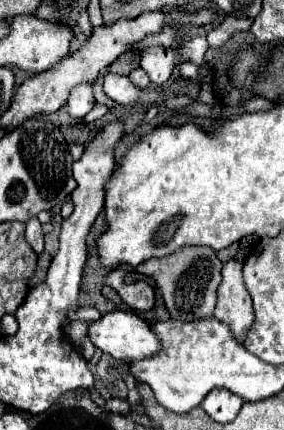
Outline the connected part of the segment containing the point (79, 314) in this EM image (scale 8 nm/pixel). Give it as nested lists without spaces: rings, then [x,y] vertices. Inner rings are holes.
[[[79,306],[79,308],[71,310],[71,312],[67,312],[67,318],[71,322],[75,322],[75,320],[79,320],[79,322],[92,322],[99,320],[101,313],[95,306]]]

